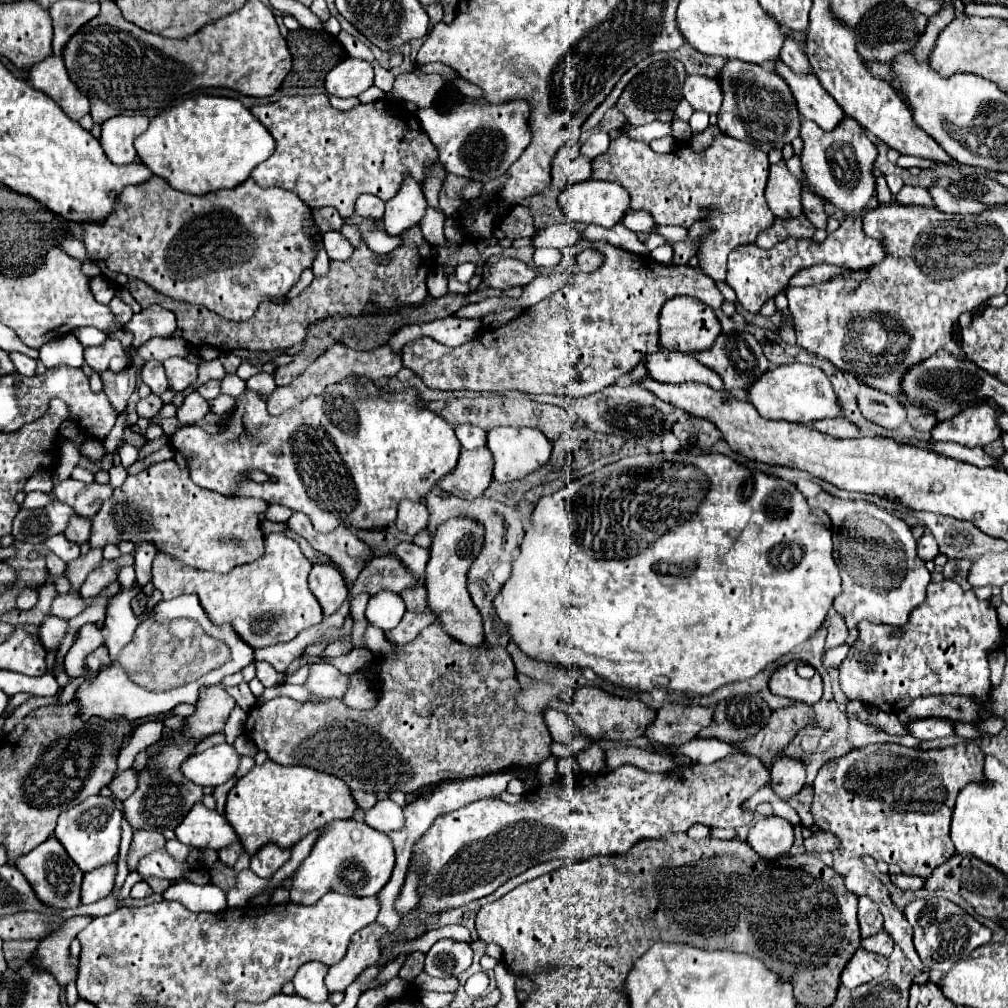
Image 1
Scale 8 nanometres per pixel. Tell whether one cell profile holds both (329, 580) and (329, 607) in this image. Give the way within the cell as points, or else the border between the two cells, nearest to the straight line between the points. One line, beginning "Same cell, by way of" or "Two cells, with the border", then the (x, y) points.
Same cell, by way of (322, 594)

